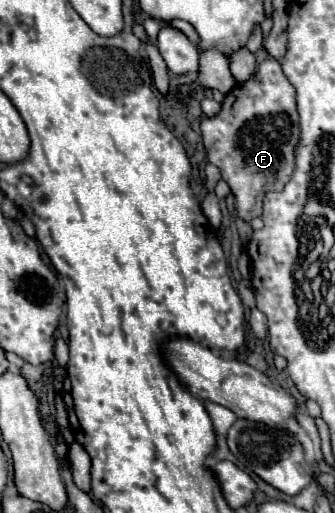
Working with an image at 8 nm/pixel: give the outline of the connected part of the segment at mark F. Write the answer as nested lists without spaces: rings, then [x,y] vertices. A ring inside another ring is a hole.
[[[266,58],[256,74],[232,88],[222,102],[222,110],[202,120],[204,148],[212,164],[222,172],[232,194],[236,196],[236,216],[250,220],[256,196],[264,192],[280,192],[296,170],[296,148],[300,144],[300,124],[296,110],[296,90],[284,76],[274,58]]]

